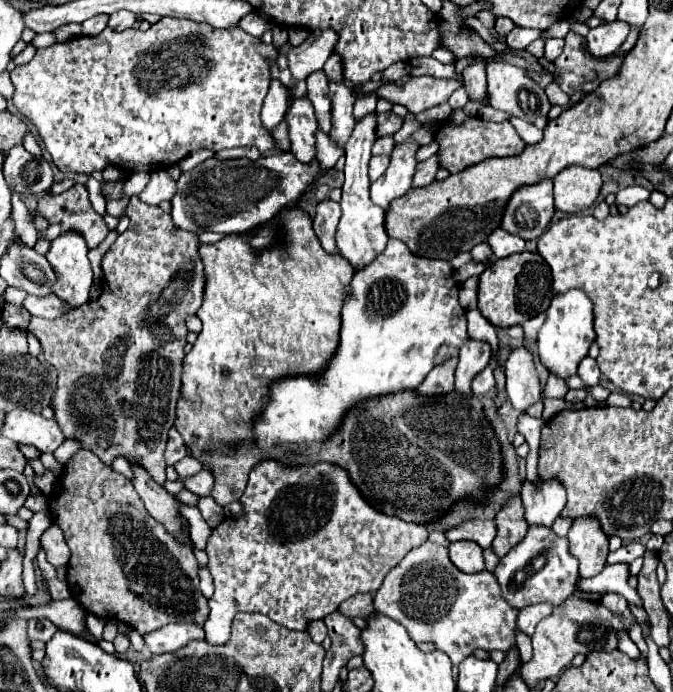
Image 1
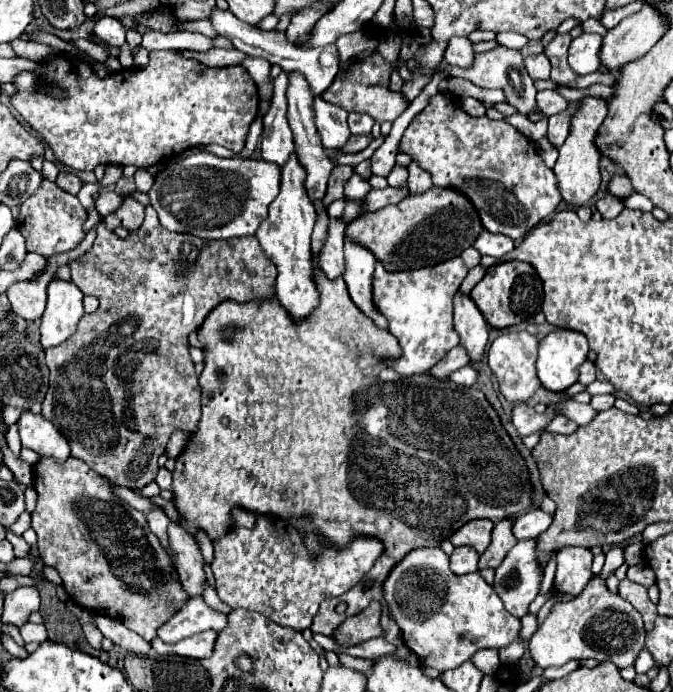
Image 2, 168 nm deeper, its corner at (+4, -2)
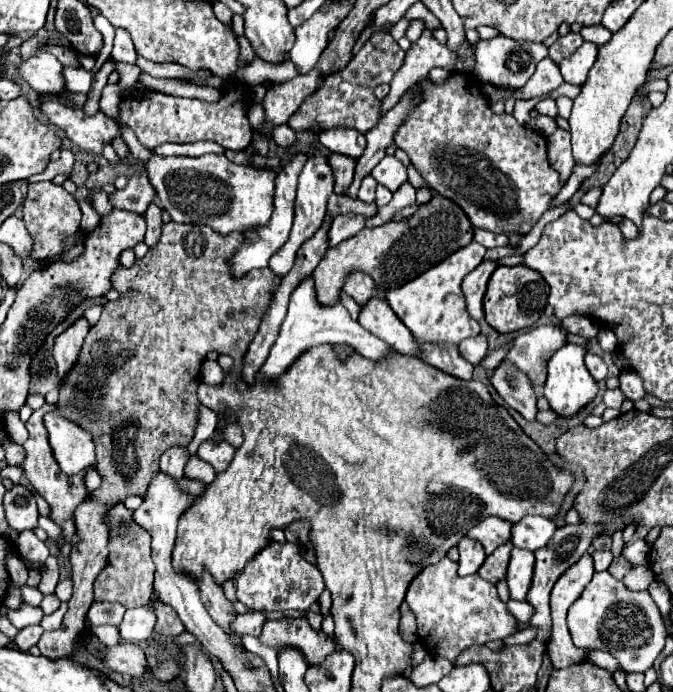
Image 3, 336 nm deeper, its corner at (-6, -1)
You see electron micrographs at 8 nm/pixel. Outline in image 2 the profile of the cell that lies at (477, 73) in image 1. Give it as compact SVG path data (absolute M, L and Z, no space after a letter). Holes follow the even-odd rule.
M451 37L449 45L445 49L445 61L449 65L457 65L457 67L469 67L473 63L473 47L469 39L463 37Z

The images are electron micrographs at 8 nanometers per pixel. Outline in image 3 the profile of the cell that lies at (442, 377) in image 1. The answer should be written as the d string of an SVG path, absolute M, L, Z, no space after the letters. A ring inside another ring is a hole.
M479 334L479 336L473 336L473 338L463 340L459 344L459 354L463 358L467 358L469 364L477 366L485 358L485 354L487 354L487 338Z

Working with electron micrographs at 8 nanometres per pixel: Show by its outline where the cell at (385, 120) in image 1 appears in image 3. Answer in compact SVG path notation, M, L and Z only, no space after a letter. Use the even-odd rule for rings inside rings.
M331 154L331 168L335 172L335 192L345 192L347 184L351 184L351 176L355 172L357 160L351 156L341 156L341 154Z

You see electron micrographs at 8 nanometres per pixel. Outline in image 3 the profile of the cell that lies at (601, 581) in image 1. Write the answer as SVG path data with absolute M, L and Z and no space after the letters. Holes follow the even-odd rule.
M509 600L509 602L507 602L507 608L509 608L509 612L511 612L519 622L523 622L523 624L527 624L527 620L531 620L533 614L535 614L535 608L533 608L529 602L527 602L527 604L519 604L519 602Z

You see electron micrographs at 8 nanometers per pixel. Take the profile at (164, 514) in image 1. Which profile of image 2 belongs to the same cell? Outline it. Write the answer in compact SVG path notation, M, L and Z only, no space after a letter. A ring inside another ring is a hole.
M179 523L169 525L169 543L177 557L177 573L185 593L189 593L189 597L203 595L207 579L203 571L203 555L199 545Z

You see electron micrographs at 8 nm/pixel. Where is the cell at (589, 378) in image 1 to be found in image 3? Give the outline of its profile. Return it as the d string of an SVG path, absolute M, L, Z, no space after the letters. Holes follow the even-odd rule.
M589 352L589 354L585 356L585 364L587 364L587 370L591 372L591 376L593 376L597 382L607 376L607 364L601 360L601 356Z

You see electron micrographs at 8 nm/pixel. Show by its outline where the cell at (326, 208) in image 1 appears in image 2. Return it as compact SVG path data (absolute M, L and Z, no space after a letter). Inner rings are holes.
M331 217L329 223L329 237L321 251L321 269L327 275L327 279L343 277L345 269L345 255L343 255L343 233L345 223L337 217Z

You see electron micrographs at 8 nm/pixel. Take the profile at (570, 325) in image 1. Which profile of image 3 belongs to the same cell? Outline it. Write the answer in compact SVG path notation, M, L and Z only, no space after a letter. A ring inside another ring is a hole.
M565 344L561 346L549 360L549 376L545 382L545 398L559 416L573 416L579 408L589 404L597 394L597 382L585 368L585 354L587 350L579 344Z

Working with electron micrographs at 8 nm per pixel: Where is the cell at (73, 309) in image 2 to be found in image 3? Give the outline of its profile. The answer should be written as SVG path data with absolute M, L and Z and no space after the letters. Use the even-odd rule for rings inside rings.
M81 316L65 332L61 332L55 338L53 358L59 368L59 380L67 374L67 368L71 368L71 364L75 364L75 356L79 354L79 348L83 346L87 332L89 332L89 322L85 316Z

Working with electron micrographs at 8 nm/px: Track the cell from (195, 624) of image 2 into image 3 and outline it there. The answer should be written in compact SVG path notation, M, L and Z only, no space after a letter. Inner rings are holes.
M245 612L245 614L235 616L235 620L231 622L231 630L239 636L243 636L243 634L259 636L263 622L265 622L265 616L261 612Z

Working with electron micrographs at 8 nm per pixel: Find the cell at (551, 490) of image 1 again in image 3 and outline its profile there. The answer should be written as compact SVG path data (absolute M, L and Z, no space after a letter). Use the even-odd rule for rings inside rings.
M525 516L513 526L513 544L519 548L527 548L531 552L543 548L555 534L557 526L553 520L543 516Z

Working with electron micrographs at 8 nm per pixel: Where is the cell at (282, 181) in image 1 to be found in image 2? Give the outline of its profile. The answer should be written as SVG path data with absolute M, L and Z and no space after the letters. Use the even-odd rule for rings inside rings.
M201 151L197 155L187 155L171 163L165 171L161 171L153 179L153 187L149 189L149 199L153 209L159 215L161 225L167 231L177 233L193 233L201 239L231 239L243 235L255 235L259 223L267 217L269 203L279 193L281 171L275 163L269 161L255 161L255 159L223 159L209 151Z

